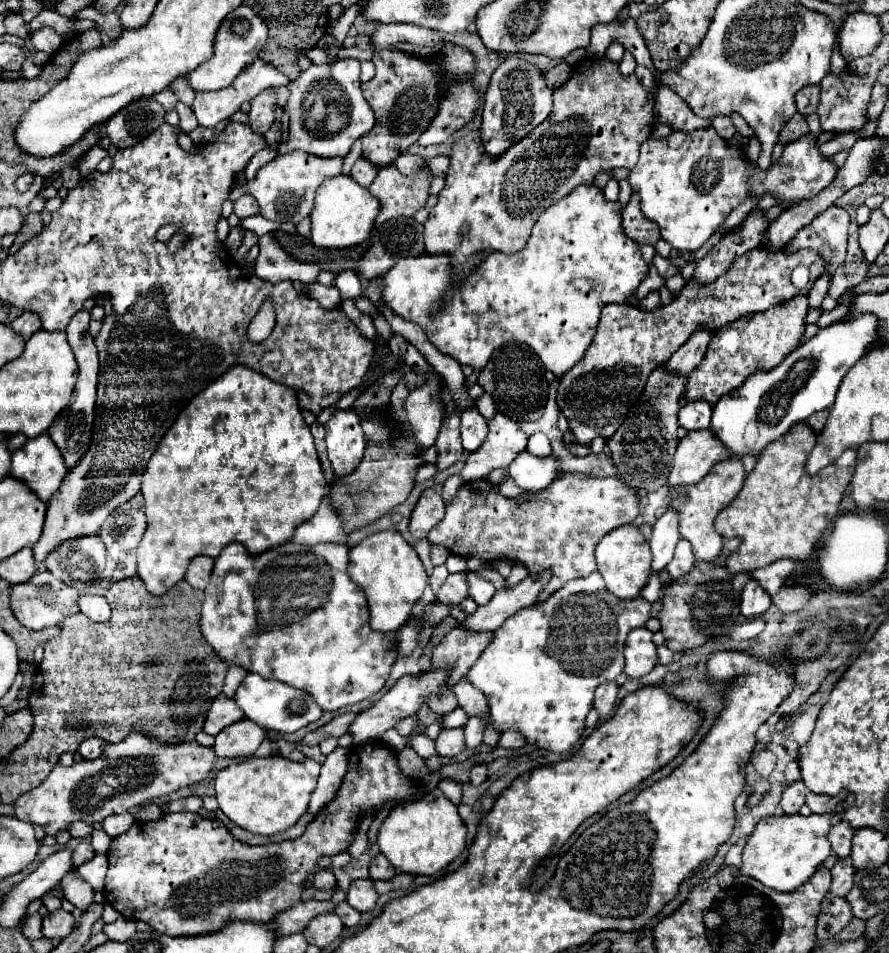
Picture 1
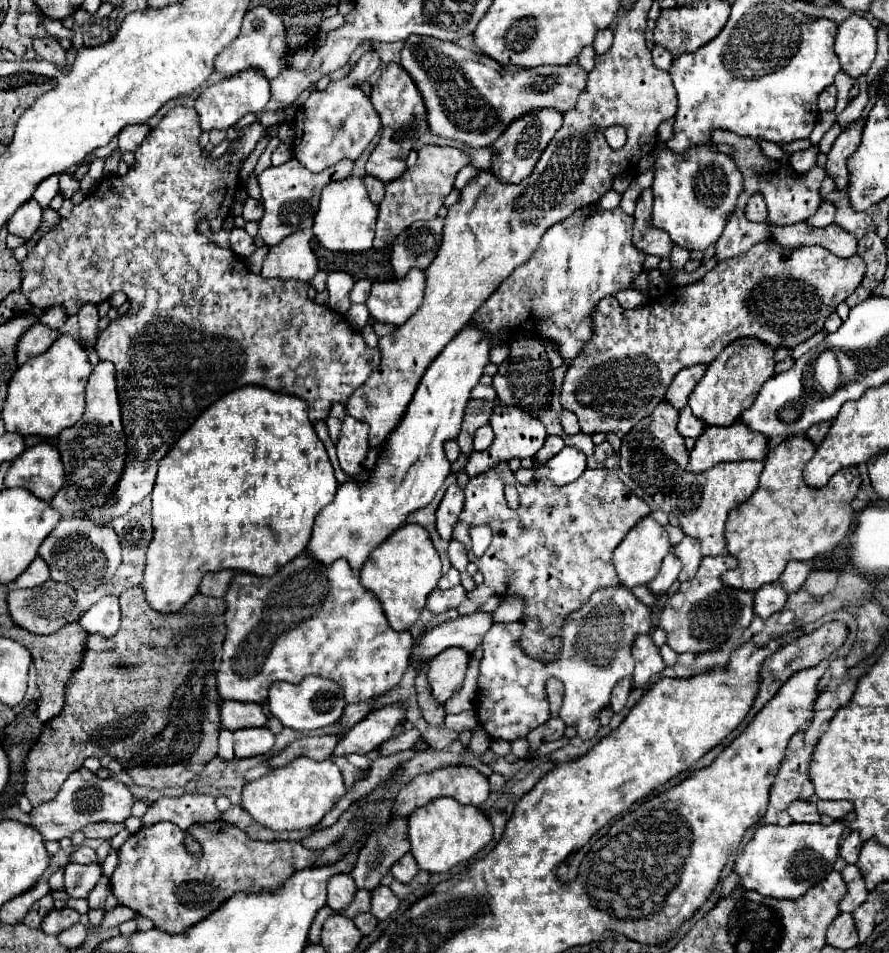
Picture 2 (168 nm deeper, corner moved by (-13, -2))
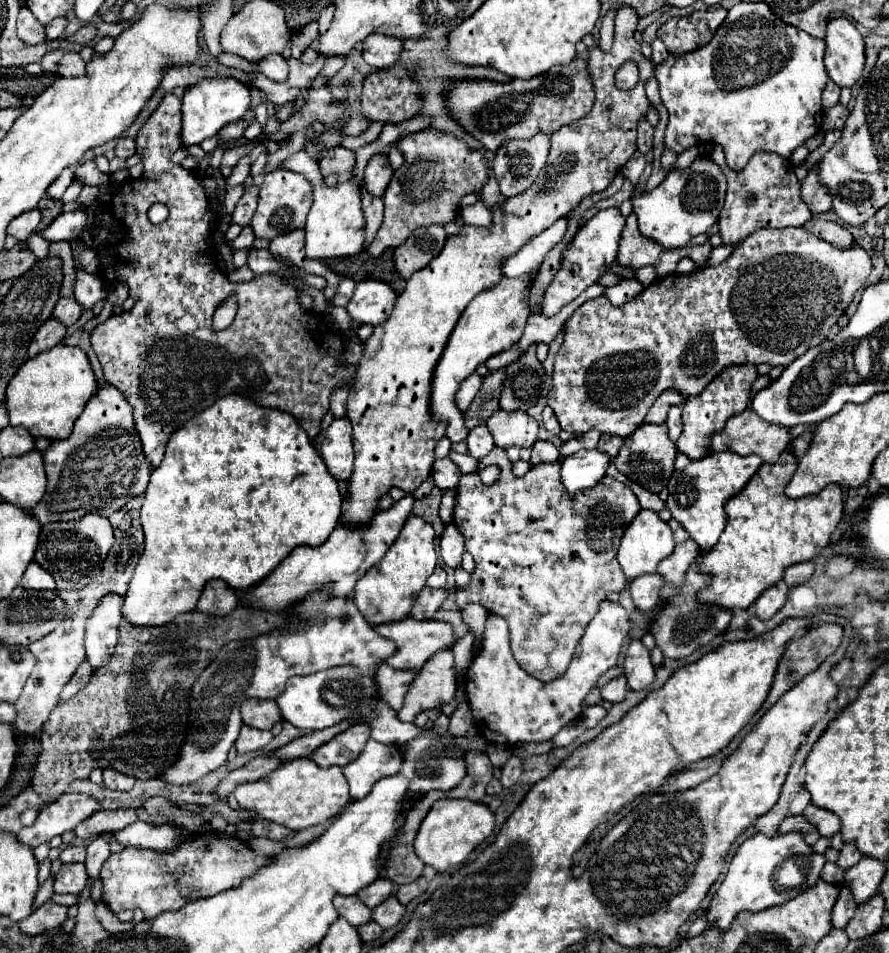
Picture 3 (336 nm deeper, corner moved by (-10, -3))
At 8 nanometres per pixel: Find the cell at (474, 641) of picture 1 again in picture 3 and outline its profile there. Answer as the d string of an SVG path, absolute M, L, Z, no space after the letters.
M450 650L434 654L426 666L416 674L410 690L404 698L404 706L398 712L402 722L412 722L416 714L430 708L440 708L450 702L456 692L456 668Z

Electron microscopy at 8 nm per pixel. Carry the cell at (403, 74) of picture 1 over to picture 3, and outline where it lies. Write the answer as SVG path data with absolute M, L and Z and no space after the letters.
M376 154L368 160L366 174L364 174L364 186L374 196L382 196L390 178L394 174L394 168L390 166L390 160L386 154Z

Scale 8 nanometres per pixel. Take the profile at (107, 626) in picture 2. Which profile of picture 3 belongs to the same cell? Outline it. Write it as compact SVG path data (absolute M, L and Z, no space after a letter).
M118 594L104 596L86 620L86 658L94 670L106 664L118 642L124 598Z

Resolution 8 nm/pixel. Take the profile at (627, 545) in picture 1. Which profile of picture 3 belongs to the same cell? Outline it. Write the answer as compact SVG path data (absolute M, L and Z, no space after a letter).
M640 510L638 516L628 526L628 530L624 532L616 558L618 558L620 566L622 566L624 576L628 580L634 580L636 576L656 572L658 564L664 558L668 558L672 552L674 552L674 538L672 538L672 530L668 528L668 524L662 522L656 512L652 512L652 510Z

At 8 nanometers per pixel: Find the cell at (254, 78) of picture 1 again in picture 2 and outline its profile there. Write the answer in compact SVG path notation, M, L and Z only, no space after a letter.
M255 69L243 71L229 79L209 85L201 95L195 99L195 111L199 115L199 125L203 131L211 129L229 129L247 113L259 113L269 103L269 81Z

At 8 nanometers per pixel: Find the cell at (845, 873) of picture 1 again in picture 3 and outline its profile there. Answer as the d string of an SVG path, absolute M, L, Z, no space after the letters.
M842 886L840 896L838 896L838 900L834 904L834 910L832 910L832 926L844 928L850 922L850 918L854 916L856 908L858 908L858 904L852 898L852 890L848 886Z

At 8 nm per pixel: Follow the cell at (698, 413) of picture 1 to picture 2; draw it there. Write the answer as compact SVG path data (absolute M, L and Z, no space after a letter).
M685 405L681 411L679 411L679 423L677 423L677 431L683 435L683 437L693 437L697 439L701 433L703 433L703 423L693 417L689 405Z

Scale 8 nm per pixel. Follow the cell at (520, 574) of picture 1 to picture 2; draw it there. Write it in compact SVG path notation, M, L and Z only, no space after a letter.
M501 597L499 609L493 611L493 621L495 623L511 623L511 621L519 621L521 613L523 613L523 603L517 597Z

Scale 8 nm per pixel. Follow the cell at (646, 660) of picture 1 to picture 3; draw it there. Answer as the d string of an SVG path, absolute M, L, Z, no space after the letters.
M630 640L628 654L624 658L624 674L628 678L630 690L644 690L654 682L656 668L650 658L650 650L640 640Z

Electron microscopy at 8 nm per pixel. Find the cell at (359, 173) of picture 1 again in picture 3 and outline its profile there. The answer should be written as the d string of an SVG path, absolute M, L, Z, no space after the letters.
M362 188L362 210L364 210L364 218L366 218L366 246L368 246L382 222L384 202L380 196L372 196L366 188Z

